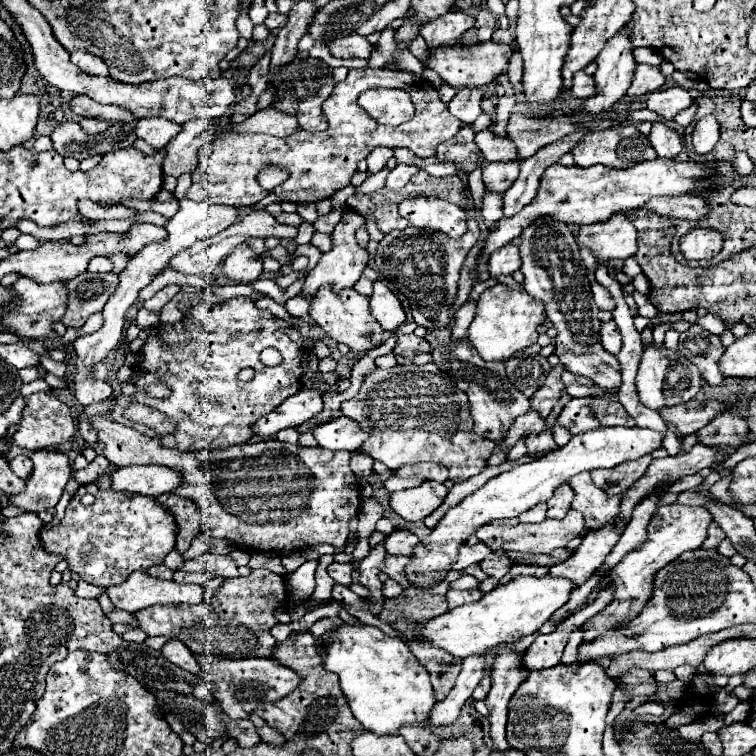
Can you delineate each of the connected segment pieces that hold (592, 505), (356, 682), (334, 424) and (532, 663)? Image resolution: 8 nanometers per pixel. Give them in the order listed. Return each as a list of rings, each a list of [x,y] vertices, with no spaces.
[[[582,472],[582,478],[578,480],[574,478],[568,482],[576,492],[572,508],[584,514],[586,526],[590,530],[604,528],[604,524],[612,524],[612,520],[620,516],[620,496],[608,496],[602,488],[596,488],[588,472]]]
[[[342,624],[336,628],[336,632],[328,632],[324,634],[322,642],[332,638],[332,642],[326,646],[326,660],[324,666],[330,672],[336,672],[340,676],[340,686],[342,692],[348,698],[348,704],[354,718],[364,726],[366,732],[376,734],[376,736],[392,736],[398,734],[402,726],[410,726],[410,724],[420,724],[428,718],[428,712],[432,708],[434,700],[434,688],[430,684],[430,676],[426,672],[426,668],[422,664],[416,664],[416,656],[412,656],[408,644],[400,638],[388,636],[382,630],[374,628],[374,626],[348,626]]]
[[[340,416],[314,428],[314,436],[318,440],[318,446],[322,448],[354,452],[360,448],[360,444],[364,444],[364,440],[368,440],[370,432],[362,430],[354,420]]]
[[[600,586],[598,598],[592,604],[576,610],[572,616],[562,620],[552,634],[540,634],[532,642],[532,646],[522,656],[522,668],[526,672],[538,672],[560,664],[560,656],[568,642],[570,632],[582,626],[592,616],[596,616],[596,612],[600,612],[610,600],[612,600],[612,586]]]

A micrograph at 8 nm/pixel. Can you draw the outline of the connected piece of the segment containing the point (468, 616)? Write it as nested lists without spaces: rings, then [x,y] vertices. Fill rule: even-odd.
[[[518,576],[484,594],[480,602],[464,604],[448,610],[446,614],[420,622],[416,628],[416,636],[436,648],[450,652],[456,658],[468,658],[476,652],[486,652],[496,644],[516,642],[536,632],[552,616],[554,610],[558,610],[570,600],[570,592],[572,584],[566,578]]]

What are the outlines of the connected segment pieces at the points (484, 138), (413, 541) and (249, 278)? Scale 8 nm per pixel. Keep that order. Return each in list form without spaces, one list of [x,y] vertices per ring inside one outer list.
[[[492,130],[478,132],[474,142],[482,150],[482,154],[486,154],[488,162],[500,162],[500,160],[504,160],[504,156],[506,156],[506,160],[518,160],[516,146],[508,138],[494,136]]]
[[[396,530],[388,536],[388,540],[384,542],[384,548],[388,554],[402,554],[402,556],[410,556],[412,548],[418,544],[418,536],[412,534],[410,530]]]
[[[238,246],[224,262],[222,262],[222,276],[234,282],[254,282],[262,274],[262,260],[258,254],[246,246]]]

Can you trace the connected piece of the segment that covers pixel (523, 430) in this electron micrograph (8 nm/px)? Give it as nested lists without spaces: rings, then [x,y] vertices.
[[[528,410],[526,414],[518,416],[518,418],[512,422],[510,430],[506,432],[506,438],[504,438],[502,442],[496,442],[494,452],[508,450],[508,448],[512,448],[522,436],[528,436],[528,434],[534,434],[534,432],[544,432],[544,430],[546,430],[546,422],[540,418],[540,414],[534,412],[534,410]]]

